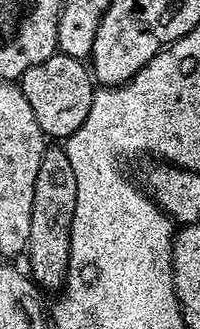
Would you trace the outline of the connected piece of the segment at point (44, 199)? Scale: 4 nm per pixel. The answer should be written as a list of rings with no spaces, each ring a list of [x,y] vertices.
[[[47,147],[40,162],[40,174],[36,174],[36,194],[32,198],[32,230],[26,239],[25,251],[25,255],[30,256],[29,275],[43,289],[61,289],[66,283],[66,271],[70,265],[70,227],[75,210],[76,174],[72,170],[72,162],[68,162],[65,147]]]

